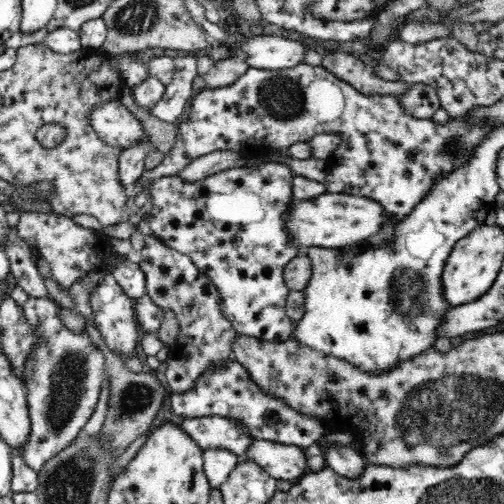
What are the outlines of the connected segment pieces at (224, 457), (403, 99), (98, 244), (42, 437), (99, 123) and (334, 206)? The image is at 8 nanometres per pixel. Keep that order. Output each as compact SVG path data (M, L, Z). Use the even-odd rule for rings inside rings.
M227 448L203 450L203 470L210 481L210 487L219 488L224 484L236 467L238 460L240 457Z
M422 83L409 84L408 90L394 95L398 105L404 109L408 117L417 120L431 119L432 115L441 107L436 89Z
M21 211L16 233L31 247L38 251L38 258L50 264L50 271L54 280L64 289L69 289L76 280L85 277L89 272L105 269L111 249L109 236L101 230L87 229L80 226L69 216L44 214L42 212Z
M29 296L20 307L38 340L26 356L24 380L21 380L26 389L30 432L26 442L13 449L13 456L22 457L25 466L40 472L48 459L71 445L94 414L105 379L105 356L85 330L70 330L65 326L59 315L61 308L51 298Z
M117 99L94 104L88 117L96 136L120 150L138 143L145 136L140 122Z
M324 193L307 201L294 200L285 225L302 251L310 246L343 249L377 235L386 219L385 208L376 200L344 193Z

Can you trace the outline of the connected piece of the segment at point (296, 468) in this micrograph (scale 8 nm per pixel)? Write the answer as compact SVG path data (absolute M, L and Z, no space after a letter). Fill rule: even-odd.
M256 439L244 454L257 462L271 478L296 482L307 471L307 456L302 446Z

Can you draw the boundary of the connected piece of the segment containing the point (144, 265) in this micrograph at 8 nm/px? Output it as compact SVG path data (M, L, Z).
M151 234L144 236L144 242L145 245L140 251L141 258L138 264L141 273L145 275L146 294L156 306L164 311L171 310L178 318L180 325L175 348L167 356L170 366L166 368L166 382L171 392L188 392L194 386L196 378L208 370L208 366L220 366L220 362L233 358L230 344L236 338L237 332L232 327L232 323L220 311L220 295L218 295L216 287L210 283L206 274L196 269L188 255L182 255L178 251L168 248L157 236Z

